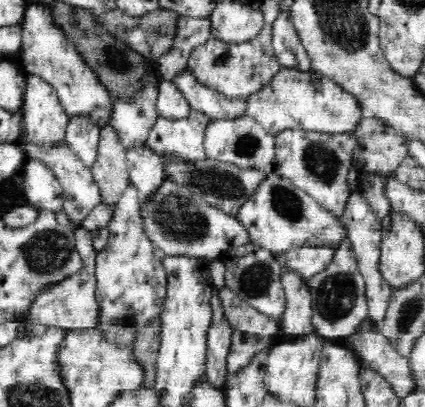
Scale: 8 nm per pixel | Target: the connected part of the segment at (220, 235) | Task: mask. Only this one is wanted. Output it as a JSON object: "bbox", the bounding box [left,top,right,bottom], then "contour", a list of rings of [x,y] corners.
{"bbox":[140,180,249,260],"contour":[[[168,180],[160,190],[160,195],[156,195],[156,199],[152,199],[148,205],[142,203],[140,207],[148,238],[162,256],[187,255],[213,260],[234,247],[249,243],[248,233],[238,219],[198,199],[190,190],[175,187]]]}

